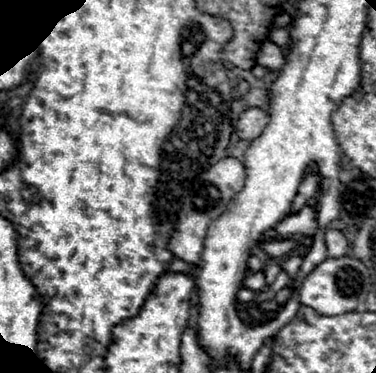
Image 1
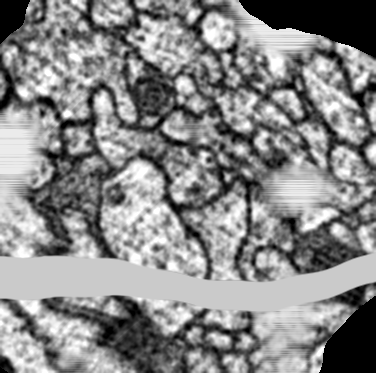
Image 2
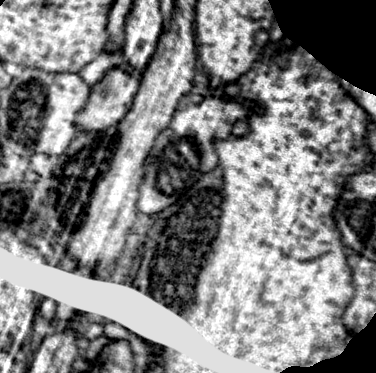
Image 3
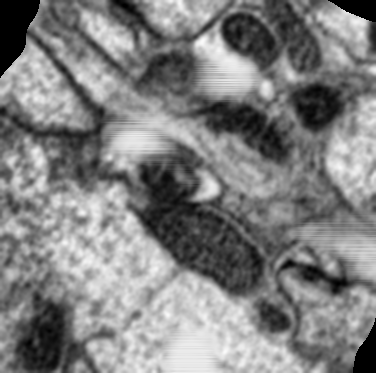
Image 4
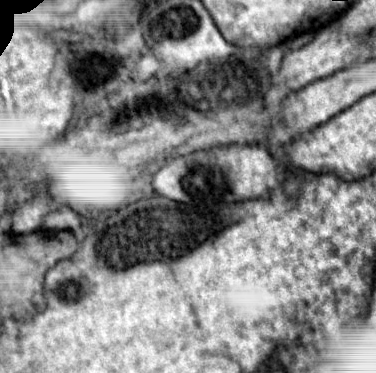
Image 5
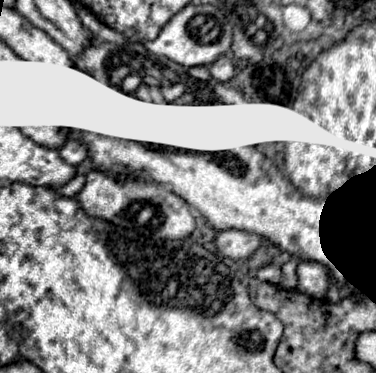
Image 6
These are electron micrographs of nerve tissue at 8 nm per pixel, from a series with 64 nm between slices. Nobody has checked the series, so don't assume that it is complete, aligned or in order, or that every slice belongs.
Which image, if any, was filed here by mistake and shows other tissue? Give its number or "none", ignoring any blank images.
2

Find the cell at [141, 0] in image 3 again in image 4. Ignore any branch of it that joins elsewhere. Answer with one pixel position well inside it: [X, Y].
[106, 32]

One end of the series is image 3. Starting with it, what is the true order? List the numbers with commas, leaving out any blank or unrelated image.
3, 4, 5, 6, 1

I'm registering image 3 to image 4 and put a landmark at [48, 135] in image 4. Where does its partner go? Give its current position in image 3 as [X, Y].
[244, 77]

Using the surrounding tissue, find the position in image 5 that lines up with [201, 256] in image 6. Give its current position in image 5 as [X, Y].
[139, 210]

